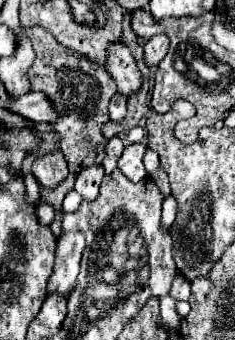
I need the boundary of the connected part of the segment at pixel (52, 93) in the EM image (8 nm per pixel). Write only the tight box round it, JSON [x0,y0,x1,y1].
[26,26,118,212]

